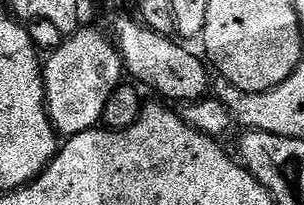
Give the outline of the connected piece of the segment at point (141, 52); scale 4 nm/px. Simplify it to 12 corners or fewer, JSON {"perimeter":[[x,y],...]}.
{"perimeter":[[139,19],[113,23],[133,82],[165,102],[201,100],[209,66]]}

